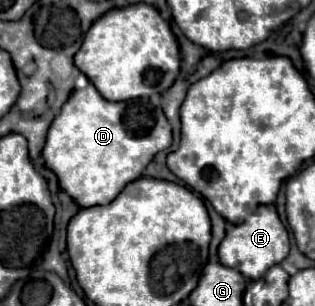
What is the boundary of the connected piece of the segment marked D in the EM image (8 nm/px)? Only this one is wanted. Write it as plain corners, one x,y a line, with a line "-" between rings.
89,83
85,89
73,91
69,101
53,119
47,133
47,143
43,147
43,159
45,165
57,173
61,189
73,197
79,207
93,207
111,203
123,191
123,187
135,181
151,159
167,147
171,147
171,125
161,107
153,107
147,101
105,101

